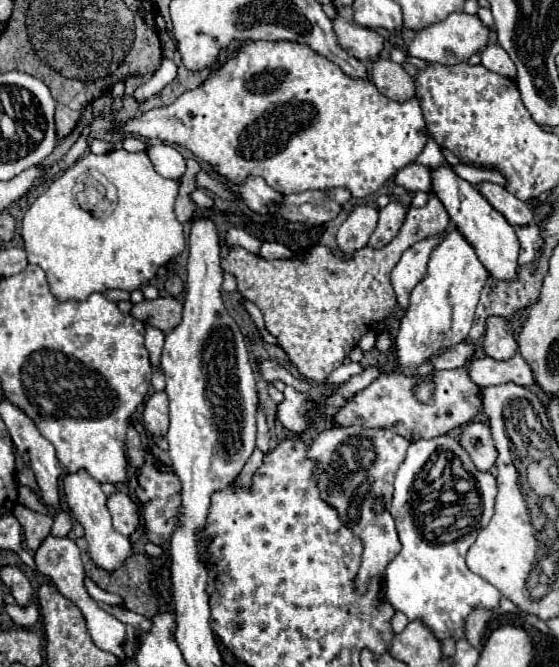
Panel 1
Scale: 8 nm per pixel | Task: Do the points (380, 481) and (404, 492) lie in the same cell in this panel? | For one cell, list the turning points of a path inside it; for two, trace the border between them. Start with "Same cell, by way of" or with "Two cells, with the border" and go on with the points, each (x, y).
Two cells, with the border (386, 570), (387, 565), (402, 549), (398, 531), (395, 527), (395, 520), (390, 510), (394, 493), (394, 478), (401, 463), (405, 460), (410, 442)

